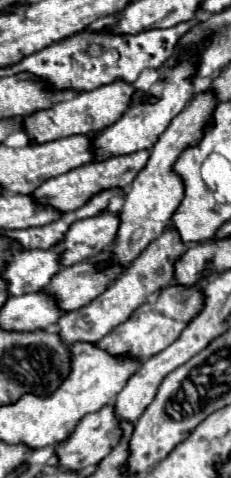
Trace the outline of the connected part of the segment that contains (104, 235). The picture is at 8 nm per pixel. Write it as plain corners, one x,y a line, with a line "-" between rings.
100,213
72,223
60,241
60,263
70,267
102,253
114,241
118,223
116,213

